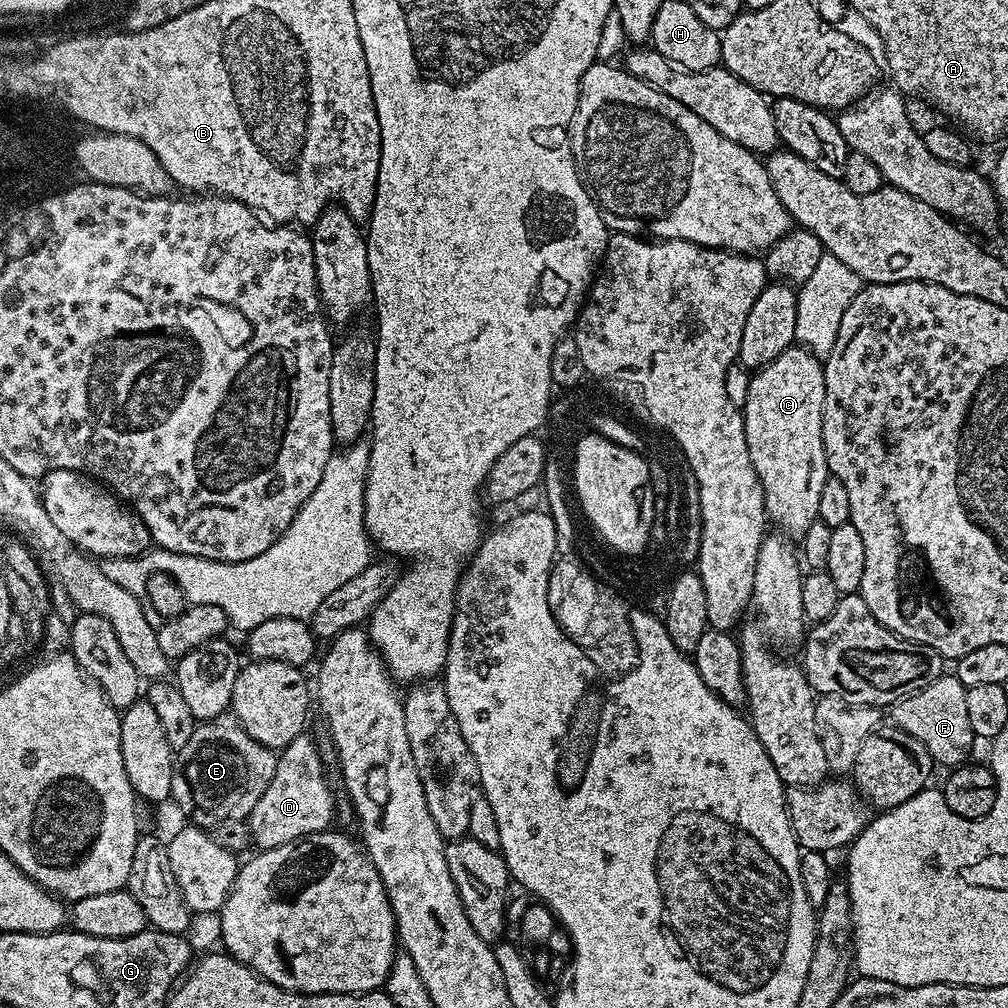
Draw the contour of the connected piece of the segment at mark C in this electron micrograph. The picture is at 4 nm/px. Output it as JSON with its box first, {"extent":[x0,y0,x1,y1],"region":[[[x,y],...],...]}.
{"extent":[742,346,830,538],"region":[[[793,346],[778,354],[778,358],[774,358],[774,362],[770,362],[765,368],[753,371],[751,378],[746,406],[742,411],[746,450],[764,491],[764,510],[767,519],[771,523],[773,520],[781,528],[777,528],[781,533],[803,538],[806,530],[818,519],[818,502],[821,501],[822,488],[830,477],[822,438],[822,414],[826,394],[824,366],[807,348]]]}

